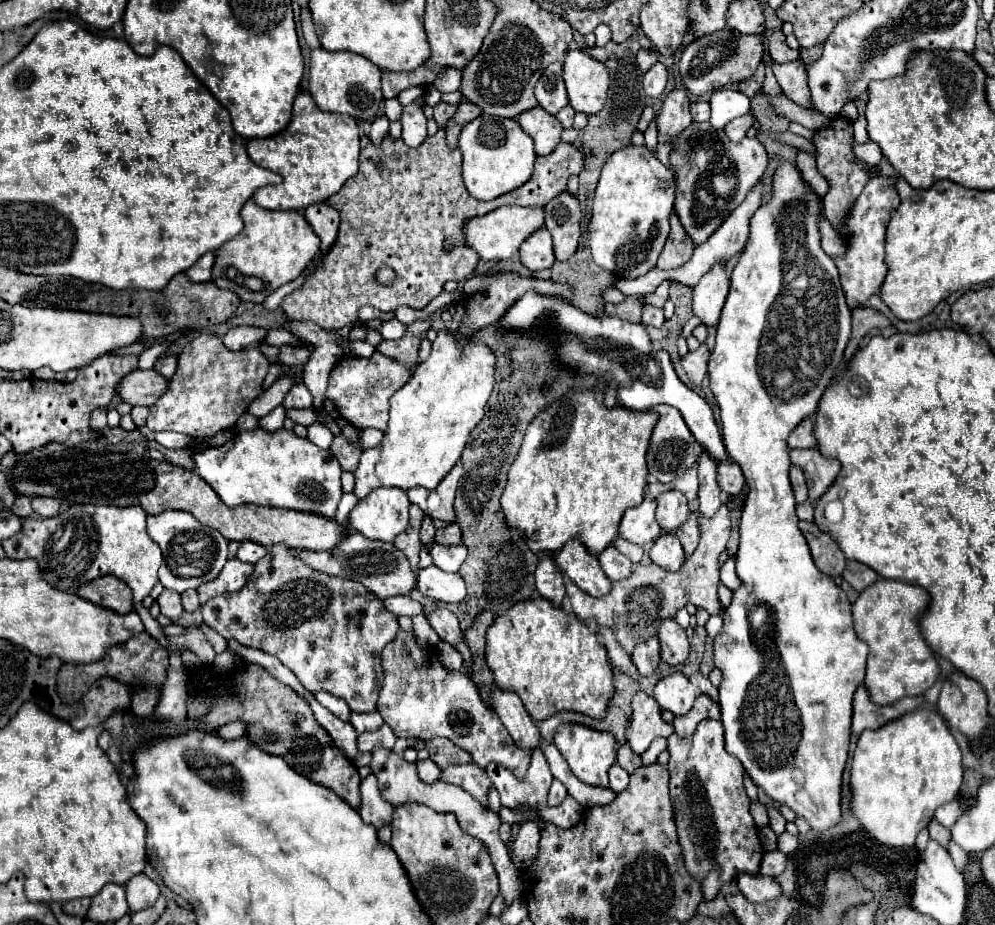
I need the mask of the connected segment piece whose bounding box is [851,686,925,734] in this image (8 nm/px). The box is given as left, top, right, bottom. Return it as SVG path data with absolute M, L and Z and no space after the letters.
M859 686L853 698L853 724L851 724L851 732L853 734L861 734L867 728L881 728L883 724L899 718L901 714L907 714L915 708L919 708L925 700L919 698L901 698L895 704L889 706L877 706L871 702L865 686Z

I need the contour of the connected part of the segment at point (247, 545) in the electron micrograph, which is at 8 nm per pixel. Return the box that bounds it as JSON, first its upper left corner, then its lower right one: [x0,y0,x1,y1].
[237,540,267,564]

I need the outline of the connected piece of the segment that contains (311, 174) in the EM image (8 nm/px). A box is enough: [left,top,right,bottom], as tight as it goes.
[247,92,359,210]

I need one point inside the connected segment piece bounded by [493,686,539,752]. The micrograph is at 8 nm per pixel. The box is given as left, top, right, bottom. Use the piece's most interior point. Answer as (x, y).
(507, 705)

